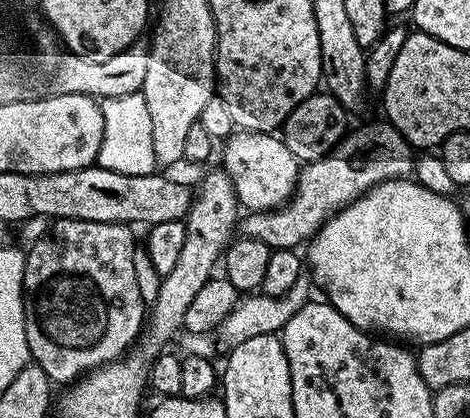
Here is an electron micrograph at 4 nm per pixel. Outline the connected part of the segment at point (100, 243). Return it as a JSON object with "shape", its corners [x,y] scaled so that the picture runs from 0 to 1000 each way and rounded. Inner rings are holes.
{"shape":[[[121,522],[102,538],[96,560],[64,581],[49,663],[53,804],[62,813],[66,866],[85,876],[111,916],[151,919],[209,876],[255,864],[294,811],[309,778],[309,722],[304,732],[279,550],[277,538],[260,531]]]}

